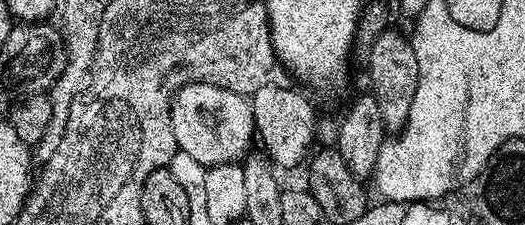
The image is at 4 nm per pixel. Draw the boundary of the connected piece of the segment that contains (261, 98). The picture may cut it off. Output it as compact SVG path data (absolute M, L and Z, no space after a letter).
M286 84L265 86L250 97L250 102L255 115L255 128L258 137L261 140L263 138L263 142L272 156L270 159L280 169L282 169L281 167L295 168L299 163L302 165L312 151L311 143L314 145L317 140L317 115L315 116L314 106L295 89L295 86Z

